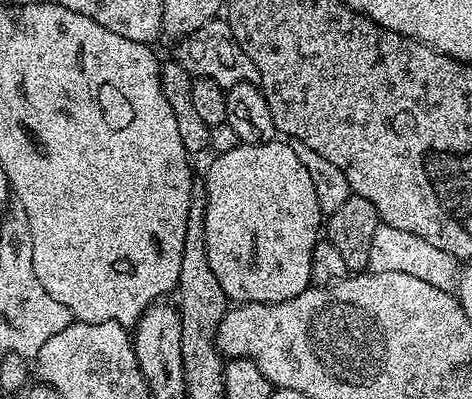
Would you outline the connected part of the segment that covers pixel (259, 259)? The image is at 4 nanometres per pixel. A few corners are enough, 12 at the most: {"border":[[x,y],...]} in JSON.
{"border":[[292,143],[241,144],[203,177],[226,297],[311,284],[322,235]]}

